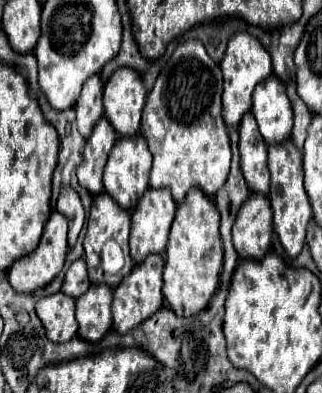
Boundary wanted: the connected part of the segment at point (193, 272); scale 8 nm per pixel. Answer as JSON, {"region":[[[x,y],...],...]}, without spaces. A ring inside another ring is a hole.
{"region":[[[197,187],[189,189],[187,199],[177,205],[177,215],[171,225],[169,245],[165,251],[163,297],[179,317],[193,317],[203,311],[219,285],[223,267],[223,245],[219,235],[219,211],[215,203]]]}

